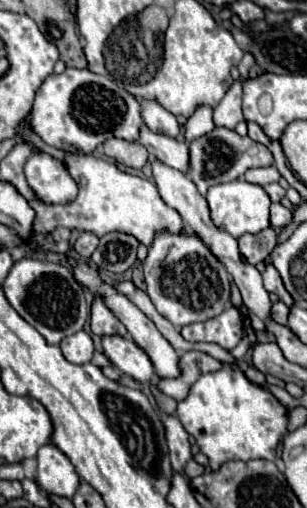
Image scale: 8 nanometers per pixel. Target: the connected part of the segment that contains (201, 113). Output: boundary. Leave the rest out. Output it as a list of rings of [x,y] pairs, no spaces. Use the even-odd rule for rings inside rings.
[[[199,105],[195,113],[187,119],[185,123],[185,143],[191,143],[193,139],[209,133],[215,129],[213,123],[213,107],[209,105]]]

